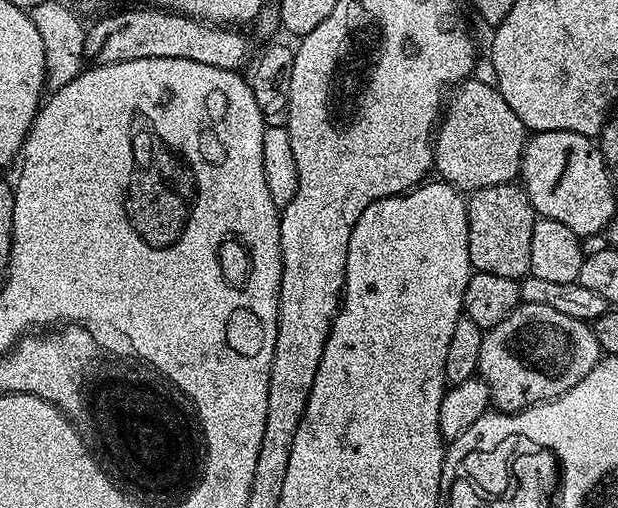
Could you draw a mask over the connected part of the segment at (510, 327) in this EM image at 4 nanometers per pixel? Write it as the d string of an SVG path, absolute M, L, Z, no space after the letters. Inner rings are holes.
M520 302L499 325L484 332L477 375L487 385L492 406L502 413L512 413L567 393L602 358L599 341L586 320L555 313L548 305Z

